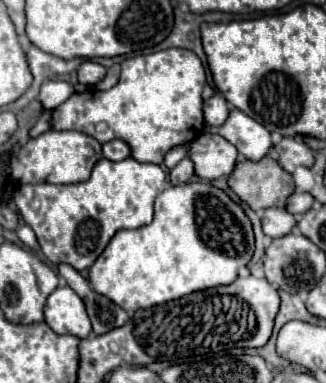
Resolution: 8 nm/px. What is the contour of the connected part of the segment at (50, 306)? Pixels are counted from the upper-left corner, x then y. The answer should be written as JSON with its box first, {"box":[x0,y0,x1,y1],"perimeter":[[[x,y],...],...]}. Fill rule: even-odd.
{"box":[45,286,93,338],"perimeter":[[[59,286],[47,298],[45,322],[53,332],[73,334],[77,338],[87,338],[93,330],[83,300],[69,286]]]}

